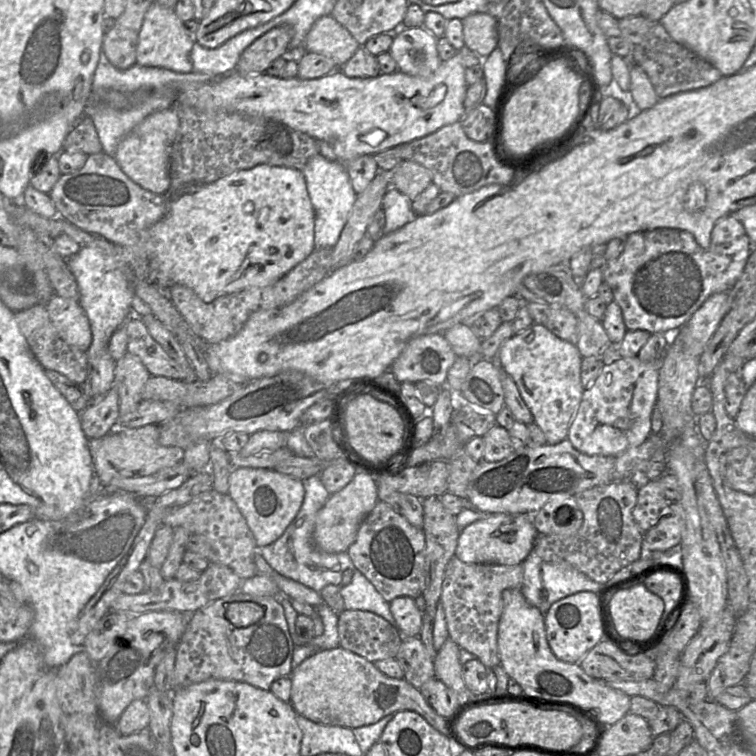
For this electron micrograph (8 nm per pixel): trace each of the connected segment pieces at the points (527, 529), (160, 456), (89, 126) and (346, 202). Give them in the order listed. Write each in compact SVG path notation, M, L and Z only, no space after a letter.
M495 513L468 525L460 531L455 556L468 564L521 564L534 549L539 536L532 515Z
M150 424L135 429L114 430L101 438L89 440L93 466L103 490L112 479L149 476L182 461L184 450L159 444L159 429L160 425Z
M84 115L76 123L63 142L63 151L79 151L86 155L102 152L102 145L90 116Z
M319 153L313 156L301 171L315 212L314 249L333 248L339 240L357 197L347 167L340 161L329 160Z

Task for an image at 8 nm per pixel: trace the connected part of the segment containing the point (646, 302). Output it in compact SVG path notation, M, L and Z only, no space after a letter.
M732 216L719 219L710 235L707 248L701 247L693 235L684 230L655 229L628 235L625 248L614 261L603 269L603 281L611 288L614 301L622 309L627 330L644 330L651 335L672 333L683 327L713 294L728 291L740 277L753 247L744 226Z

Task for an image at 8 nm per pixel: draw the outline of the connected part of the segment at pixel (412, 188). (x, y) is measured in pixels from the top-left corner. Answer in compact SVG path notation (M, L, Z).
M403 160L390 172L390 183L414 201L433 183L433 174L417 162Z

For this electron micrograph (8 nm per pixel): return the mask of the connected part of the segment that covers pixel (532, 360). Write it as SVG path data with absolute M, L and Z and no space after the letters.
M536 323L507 339L498 351L497 364L516 383L549 444L558 444L568 437L585 391L580 376L582 360L575 344L561 340L544 325Z

